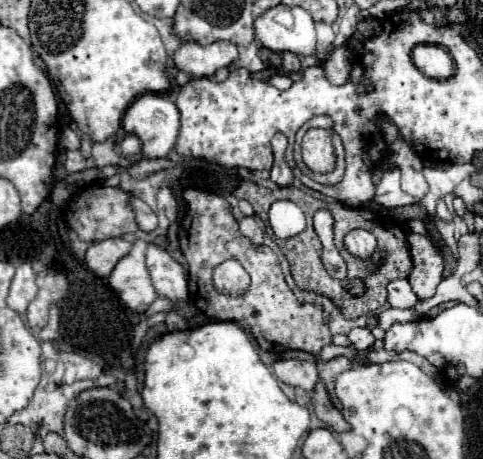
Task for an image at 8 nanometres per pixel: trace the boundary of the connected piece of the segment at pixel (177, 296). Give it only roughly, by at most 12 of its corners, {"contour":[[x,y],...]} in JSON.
{"contour":[[150,244],[146,264],[158,296],[188,298],[186,272]]}

